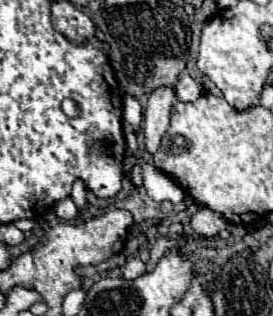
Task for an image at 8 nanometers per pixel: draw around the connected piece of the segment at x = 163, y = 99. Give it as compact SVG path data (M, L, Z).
M176 85L170 87L158 87L144 109L144 149L150 153L156 153L162 135L166 133L170 125L170 111L176 101Z

